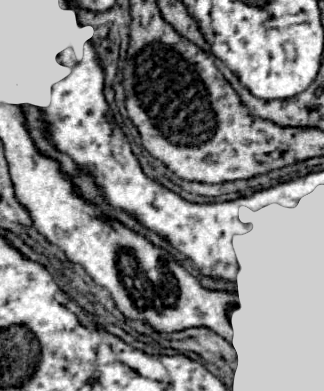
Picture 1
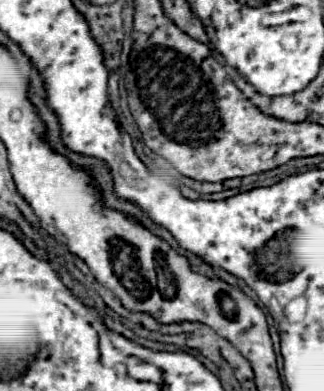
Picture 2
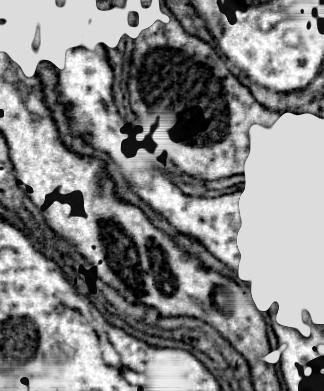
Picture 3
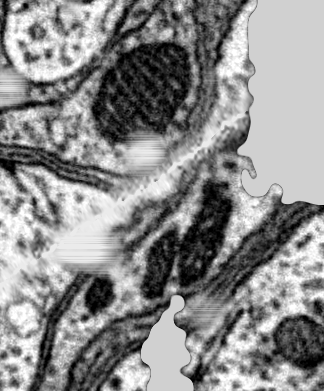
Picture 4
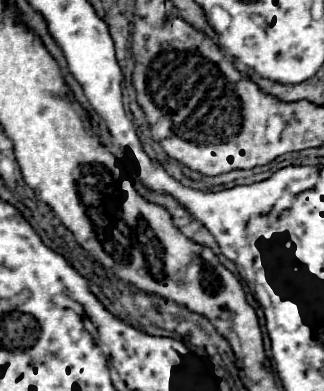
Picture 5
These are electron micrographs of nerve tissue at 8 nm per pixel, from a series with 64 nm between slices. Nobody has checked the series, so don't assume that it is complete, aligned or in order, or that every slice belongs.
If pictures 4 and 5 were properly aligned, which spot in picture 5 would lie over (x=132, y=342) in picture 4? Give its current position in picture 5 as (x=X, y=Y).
(x=184, y=338)

